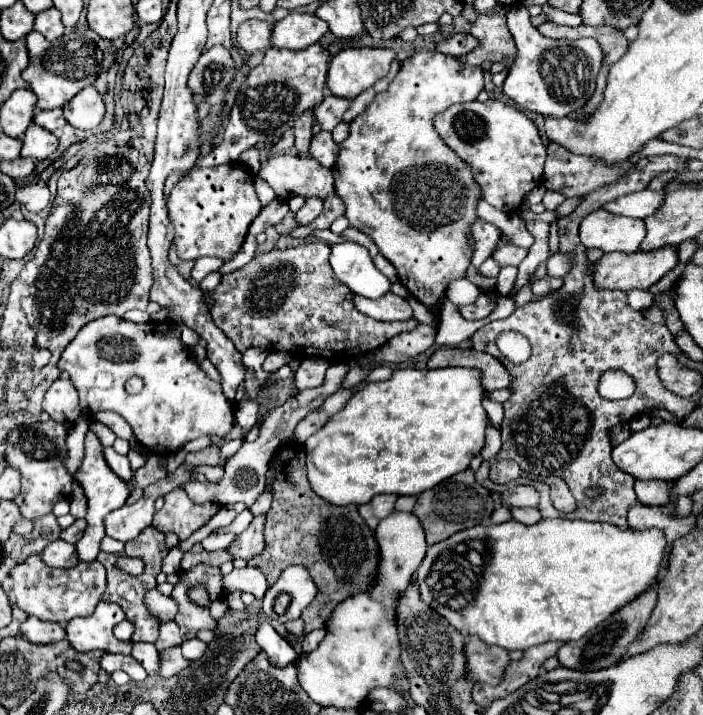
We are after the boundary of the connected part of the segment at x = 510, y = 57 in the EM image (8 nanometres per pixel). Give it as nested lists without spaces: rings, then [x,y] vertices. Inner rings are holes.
[[[496,4],[490,14],[480,14],[476,18],[470,34],[478,38],[478,48],[468,52],[468,56],[462,56],[466,64],[480,66],[486,60],[492,64],[506,62],[506,70],[510,70],[516,58],[516,46],[506,26],[506,14],[508,6]]]

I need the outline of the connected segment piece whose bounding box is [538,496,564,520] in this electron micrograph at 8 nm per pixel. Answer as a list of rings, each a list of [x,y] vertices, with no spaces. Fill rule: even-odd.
[[[542,496],[542,498],[540,498],[540,506],[538,506],[538,510],[540,510],[540,514],[542,514],[542,518],[544,518],[544,520],[546,520],[546,518],[564,518],[564,514],[562,514],[562,512],[554,510],[554,506],[552,506],[550,498],[546,498],[546,496]]]

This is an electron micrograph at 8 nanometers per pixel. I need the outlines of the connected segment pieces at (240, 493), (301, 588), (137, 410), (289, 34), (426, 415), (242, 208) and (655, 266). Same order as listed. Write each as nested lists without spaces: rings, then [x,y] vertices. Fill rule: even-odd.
[[[330,362],[330,368],[326,370],[326,380],[320,388],[312,388],[312,390],[304,390],[298,392],[294,398],[288,398],[282,406],[276,406],[262,422],[262,430],[256,442],[244,442],[242,448],[224,464],[224,478],[220,482],[188,482],[184,484],[184,490],[188,492],[190,500],[194,504],[206,504],[206,502],[218,502],[222,506],[232,504],[232,502],[246,502],[248,506],[252,506],[252,502],[262,494],[264,486],[266,486],[266,470],[268,470],[268,462],[272,460],[272,456],[276,454],[276,450],[292,436],[296,424],[308,414],[314,412],[322,406],[322,402],[332,396],[336,390],[340,390],[340,382],[346,376],[349,368],[346,363]]]
[[[288,566],[262,598],[262,610],[266,616],[280,622],[296,620],[316,594],[318,588],[308,570],[304,570],[304,566]]]
[[[104,316],[84,326],[58,360],[58,368],[66,372],[72,384],[76,386],[80,396],[80,406],[86,416],[94,416],[96,412],[106,412],[106,410],[120,414],[132,426],[136,440],[148,452],[160,456],[168,456],[170,452],[182,448],[186,442],[204,434],[226,436],[232,430],[232,420],[234,420],[234,410],[226,400],[226,396],[222,394],[220,384],[212,382],[200,370],[200,366],[190,358],[186,344],[180,340],[180,328],[182,328],[180,322],[132,324],[118,316]],[[130,376],[144,378],[144,390],[136,396],[128,394],[124,388]]]
[[[290,12],[284,20],[274,24],[270,42],[274,48],[302,50],[310,44],[316,44],[326,32],[328,24],[324,24],[324,20],[318,20],[314,14]]]
[[[400,368],[394,370],[390,380],[384,382],[370,382],[366,384],[360,392],[356,392],[348,404],[334,414],[316,434],[312,434],[306,440],[306,468],[308,468],[308,482],[312,486],[312,490],[336,504],[336,506],[348,506],[348,504],[366,504],[370,502],[376,494],[396,494],[396,496],[418,496],[420,492],[434,488],[436,484],[440,484],[442,480],[466,470],[470,466],[470,460],[484,448],[484,430],[486,430],[486,410],[482,408],[482,398],[484,398],[484,388],[480,386],[480,372],[474,368],[440,368],[440,370],[414,370],[414,368]]]
[[[224,164],[194,168],[172,188],[168,210],[176,228],[176,250],[182,260],[198,260],[202,256],[228,260],[242,248],[248,226],[262,208],[252,178],[254,176],[242,164]]]
[[[658,248],[652,252],[632,252],[632,254],[604,254],[598,262],[594,262],[594,284],[600,290],[648,290],[652,284],[656,284],[666,272],[670,272],[678,262],[678,248]]]

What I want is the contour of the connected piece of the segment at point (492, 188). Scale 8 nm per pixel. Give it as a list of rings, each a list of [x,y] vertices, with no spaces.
[[[498,100],[466,102],[448,108],[434,118],[436,132],[442,140],[472,168],[482,198],[496,210],[518,212],[524,196],[542,182],[546,146],[534,122],[520,110]]]

